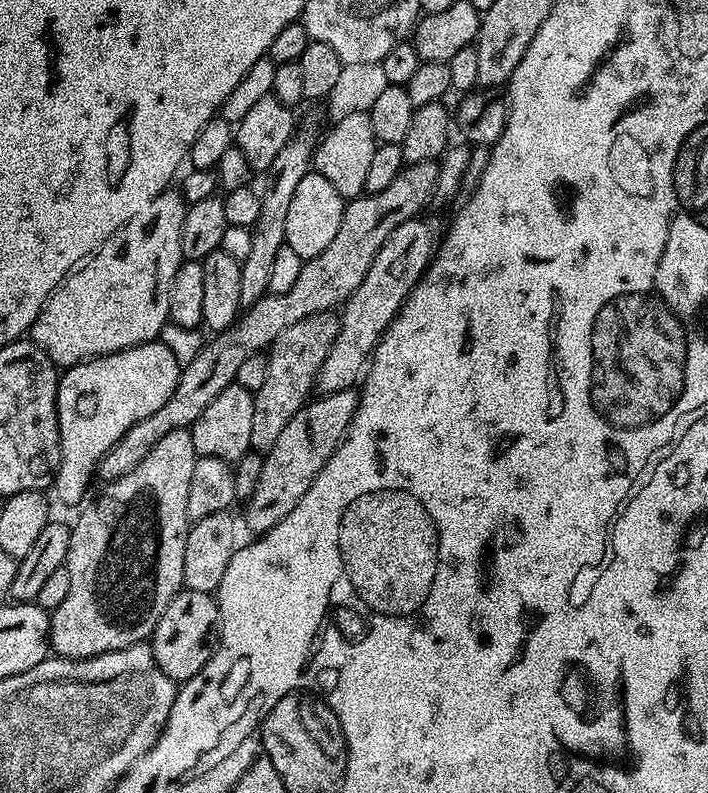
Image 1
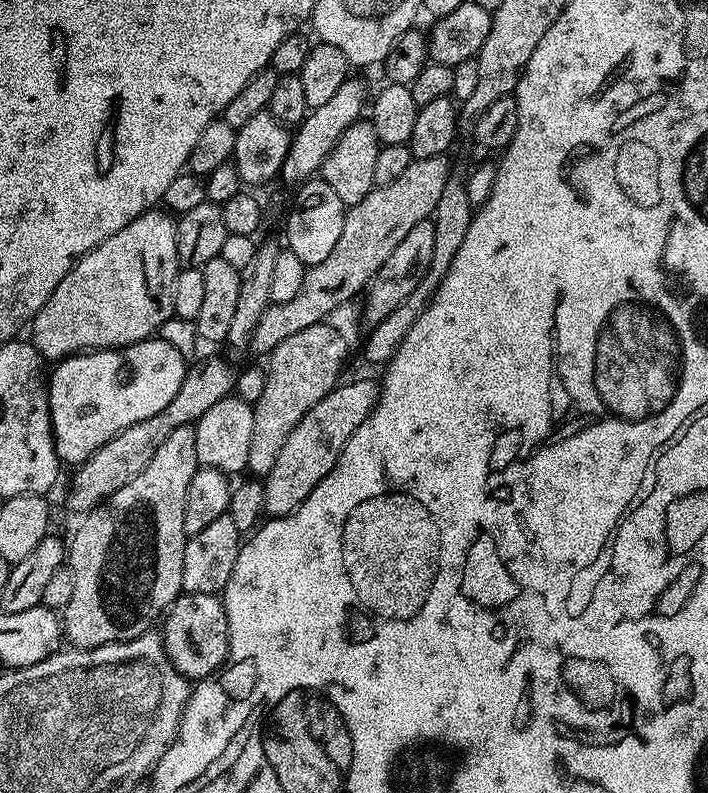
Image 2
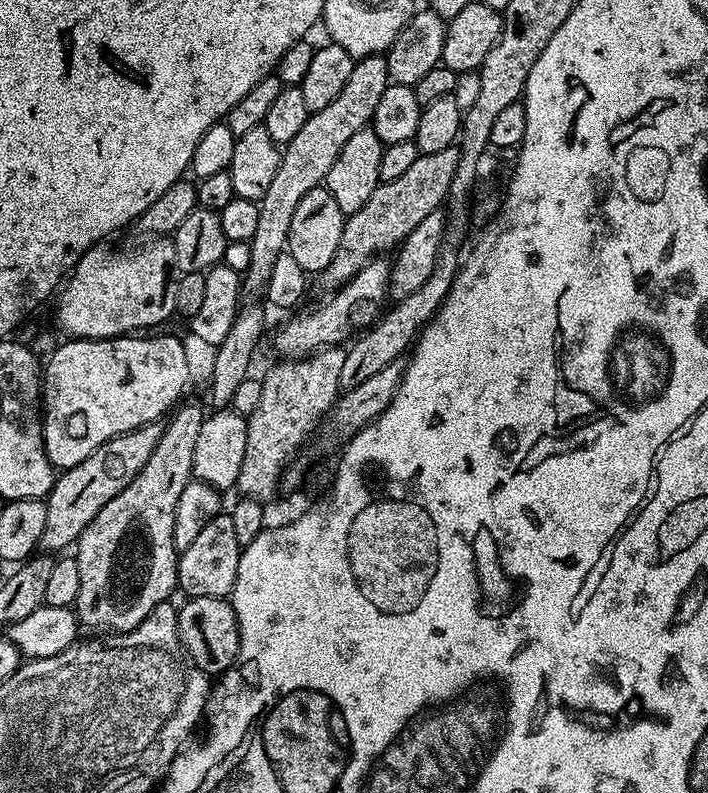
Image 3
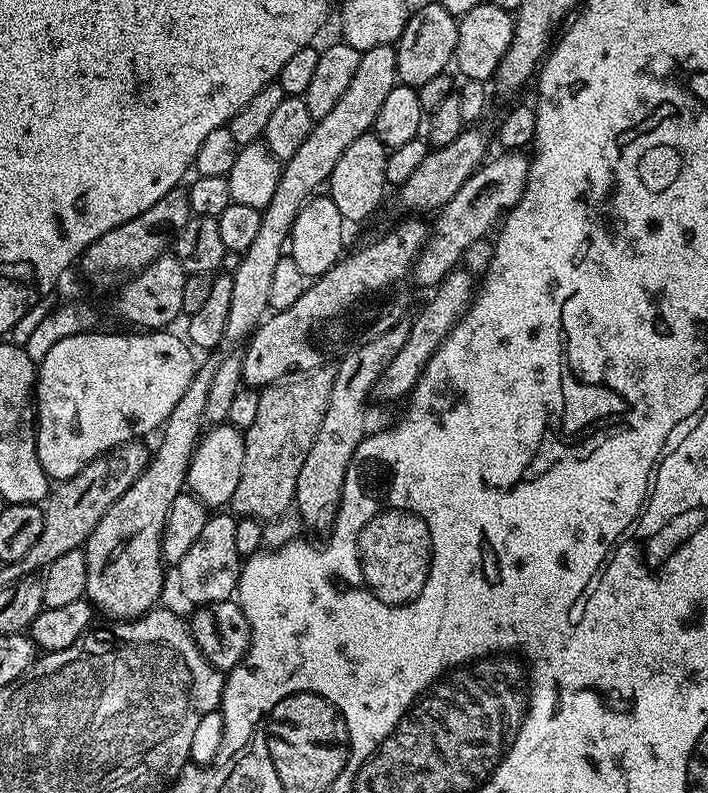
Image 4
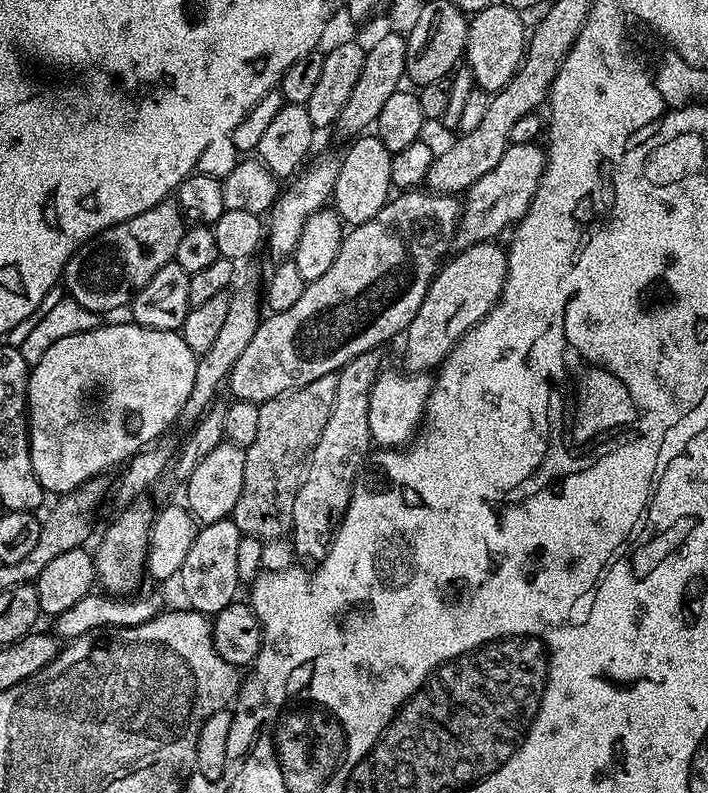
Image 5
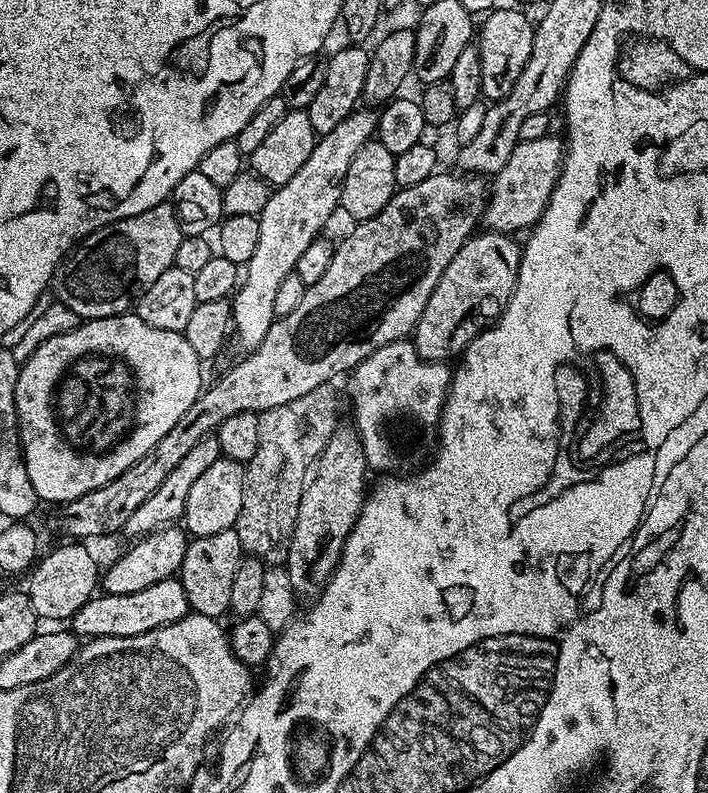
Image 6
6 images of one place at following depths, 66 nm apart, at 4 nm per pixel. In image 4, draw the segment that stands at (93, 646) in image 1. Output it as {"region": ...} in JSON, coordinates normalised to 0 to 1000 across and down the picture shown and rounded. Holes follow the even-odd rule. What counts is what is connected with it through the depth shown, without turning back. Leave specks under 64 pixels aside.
{"region":[[[284,458],[268,482],[263,497],[251,502],[240,527],[225,546],[226,561],[213,571],[203,596],[194,603],[189,613],[144,648],[138,663],[119,685],[121,699],[121,744],[119,750],[137,773],[160,777],[164,784],[191,782],[222,765],[226,745],[232,741],[232,700],[229,673],[234,663],[234,648],[254,620],[261,619],[266,589],[277,562],[282,559],[290,538],[291,497],[294,484],[302,478],[305,459]]]}

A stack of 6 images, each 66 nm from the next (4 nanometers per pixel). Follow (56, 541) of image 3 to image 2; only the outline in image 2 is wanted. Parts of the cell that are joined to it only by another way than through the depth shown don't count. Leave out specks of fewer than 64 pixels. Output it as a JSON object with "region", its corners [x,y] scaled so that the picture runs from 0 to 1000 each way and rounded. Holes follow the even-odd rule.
{"region":[[[294,454],[284,464],[267,463],[257,477],[257,487],[251,487],[251,497],[242,507],[223,517],[218,527],[206,527],[201,532],[189,532],[178,542],[168,545],[155,557],[150,557],[127,578],[121,578],[117,585],[106,591],[102,607],[96,610],[96,636],[112,648],[123,648],[136,639],[137,636],[153,631],[184,603],[195,603],[201,593],[206,593],[206,583],[223,573],[223,562],[251,542],[251,537],[263,535],[275,536],[278,530],[302,512],[314,502],[319,502],[333,488],[335,470],[328,469],[328,464],[316,454]]]}

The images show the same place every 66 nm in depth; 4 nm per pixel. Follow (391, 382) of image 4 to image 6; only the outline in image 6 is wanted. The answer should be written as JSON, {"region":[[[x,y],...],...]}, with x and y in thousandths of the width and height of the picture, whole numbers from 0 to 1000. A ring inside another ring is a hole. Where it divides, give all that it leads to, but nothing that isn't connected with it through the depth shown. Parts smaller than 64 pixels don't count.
{"region":[[[678,290],[667,296],[636,325],[636,335],[624,340],[596,401],[590,401],[585,433],[597,454],[637,455],[648,450],[661,434],[685,414],[701,407],[729,364],[737,317],[716,293]]]}

